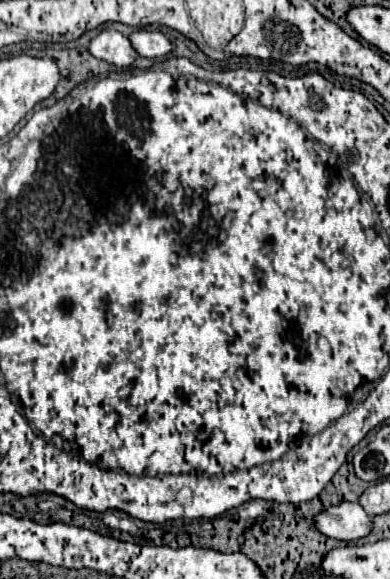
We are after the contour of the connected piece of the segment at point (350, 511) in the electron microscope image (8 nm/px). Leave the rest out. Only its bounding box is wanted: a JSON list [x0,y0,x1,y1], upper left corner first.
[312,503,372,541]

